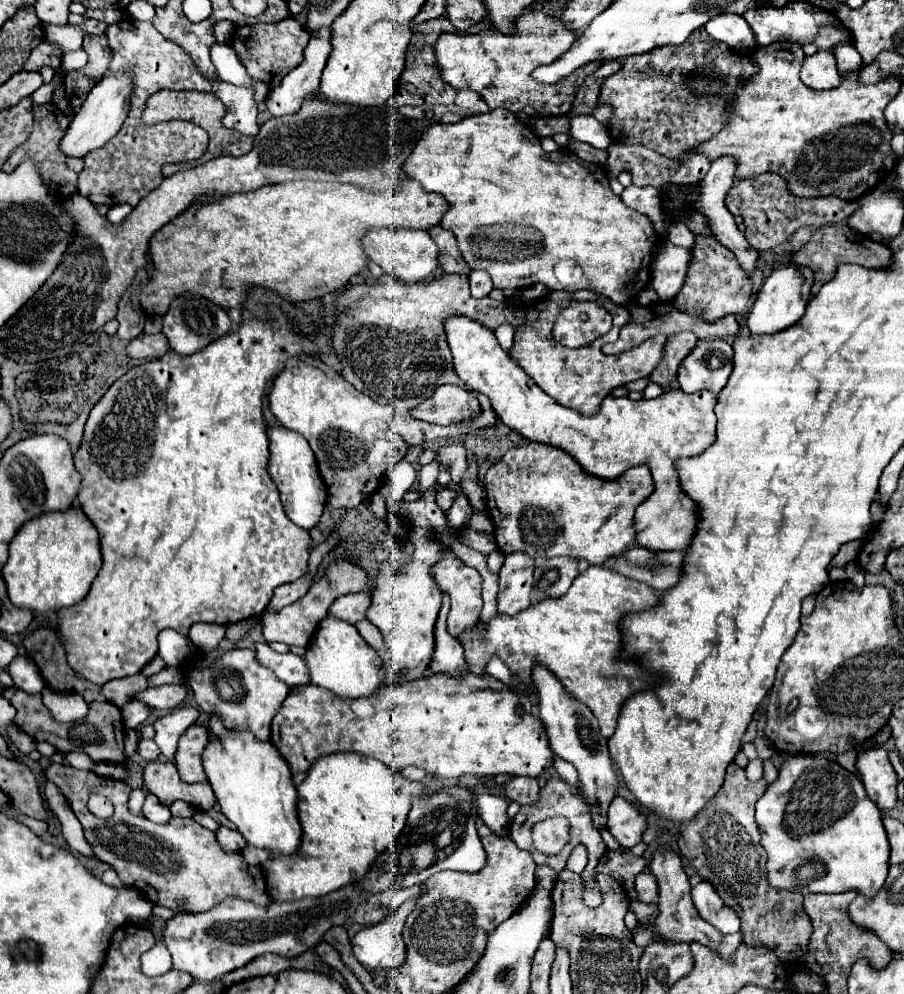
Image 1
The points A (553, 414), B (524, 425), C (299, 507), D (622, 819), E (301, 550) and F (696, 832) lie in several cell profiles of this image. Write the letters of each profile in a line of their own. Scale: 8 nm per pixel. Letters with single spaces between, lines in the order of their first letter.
A B
C
D
E
F

